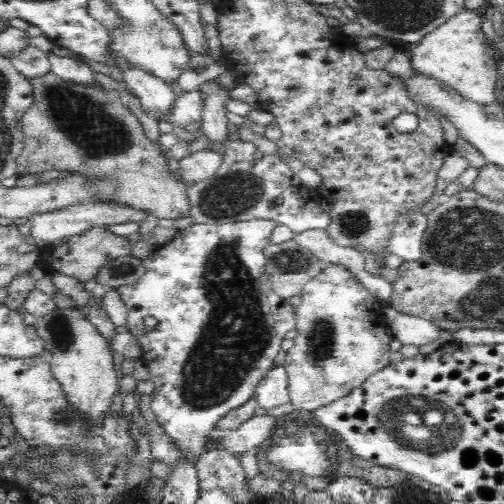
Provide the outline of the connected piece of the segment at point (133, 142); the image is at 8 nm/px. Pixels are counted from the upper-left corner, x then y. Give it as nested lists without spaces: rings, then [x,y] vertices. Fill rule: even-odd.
[[[51,70],[36,78],[29,78],[33,103],[24,111],[21,130],[24,148],[17,156],[17,176],[38,176],[45,172],[61,172],[62,177],[82,177],[86,183],[110,183],[112,194],[106,205],[120,205],[158,219],[182,219],[188,217],[191,205],[187,196],[188,186],[170,172],[164,150],[146,137],[142,122],[128,109],[126,98],[116,90],[101,84],[74,83],[56,76]]]

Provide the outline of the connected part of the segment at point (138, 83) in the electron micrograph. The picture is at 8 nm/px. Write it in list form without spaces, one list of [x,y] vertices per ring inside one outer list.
[[[125,68],[124,80],[140,99],[144,112],[156,120],[168,120],[172,116],[172,106],[176,102],[176,95],[164,82],[146,74],[139,68]]]

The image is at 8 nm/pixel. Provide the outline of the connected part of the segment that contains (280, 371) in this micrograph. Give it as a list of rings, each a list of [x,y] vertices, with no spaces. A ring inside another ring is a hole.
[[[276,364],[260,379],[252,397],[260,408],[280,412],[289,407],[288,385],[285,368]]]

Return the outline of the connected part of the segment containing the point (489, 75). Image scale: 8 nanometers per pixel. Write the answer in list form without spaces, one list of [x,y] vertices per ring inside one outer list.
[[[462,9],[424,36],[410,55],[414,69],[452,86],[462,96],[485,105],[496,100],[498,66],[495,53],[482,32],[482,14],[480,10]]]

